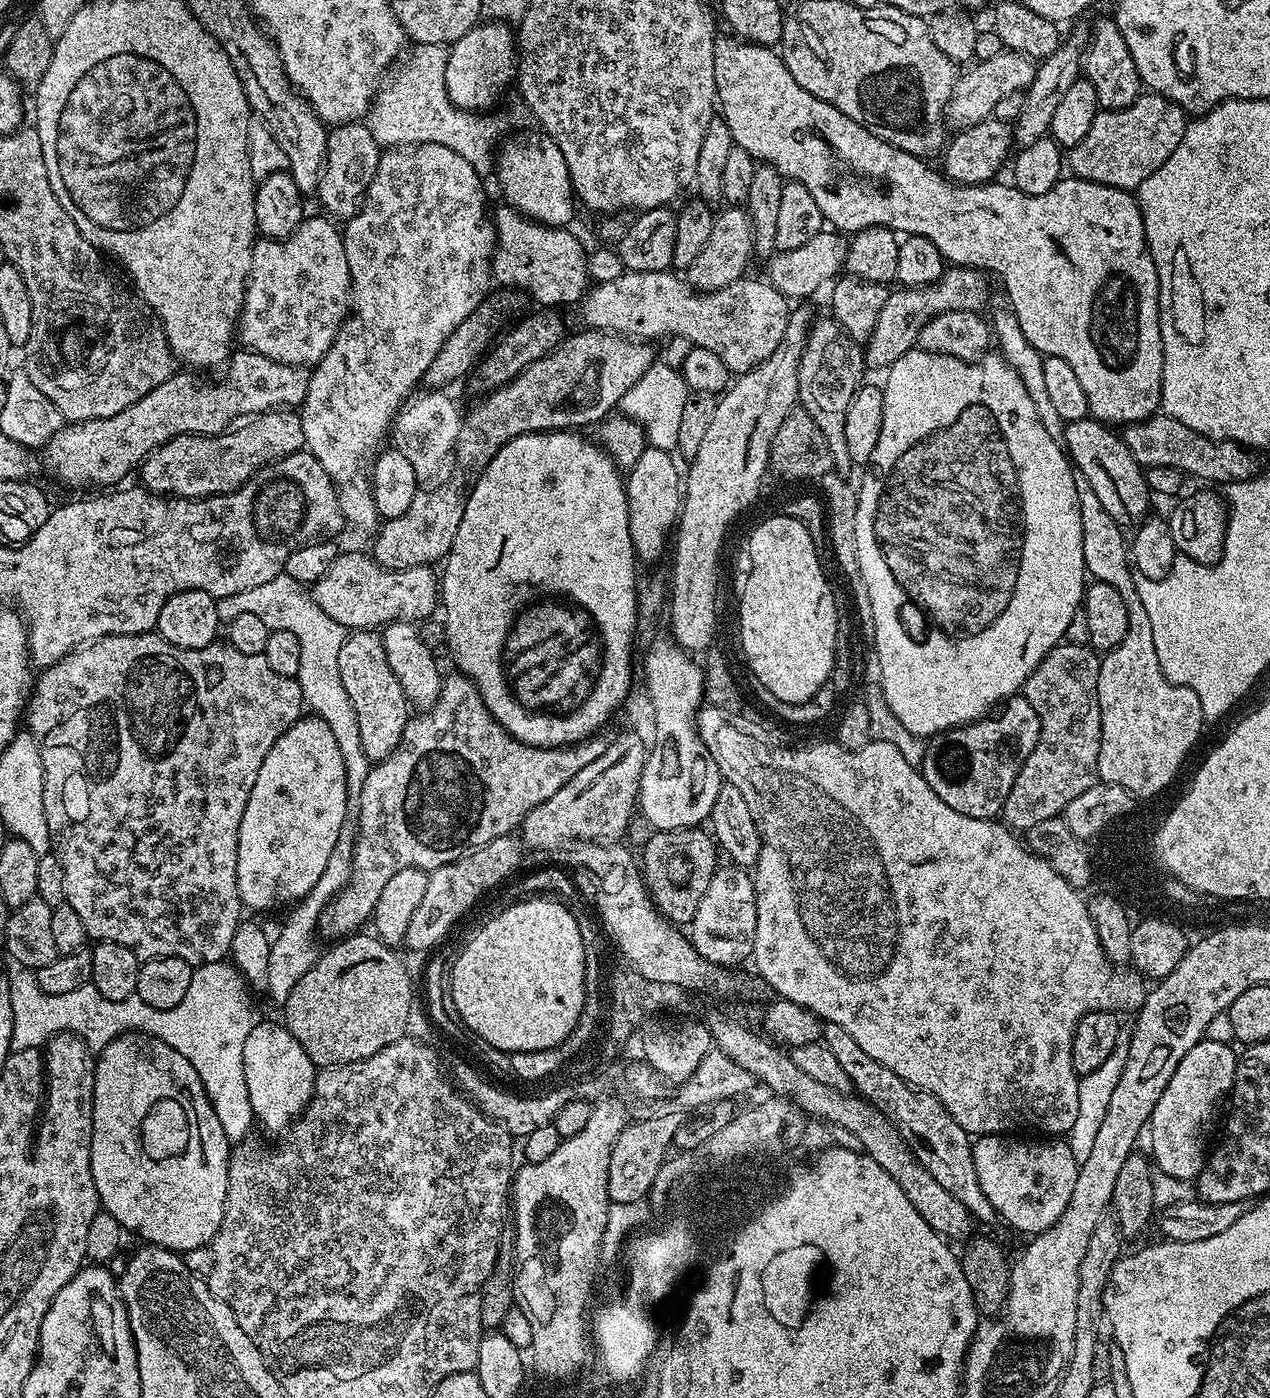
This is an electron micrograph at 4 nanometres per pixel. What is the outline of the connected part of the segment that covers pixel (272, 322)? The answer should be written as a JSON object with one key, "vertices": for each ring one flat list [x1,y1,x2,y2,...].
{"vertices":[[309,215,300,223,298,230,294,230,294,234,290,234,285,240,260,238,252,246,252,269,244,288,238,340,252,352,274,358,274,362,301,366,319,364,350,315,352,279,350,266,346,266,344,237,341,229,327,215,319,215]]}

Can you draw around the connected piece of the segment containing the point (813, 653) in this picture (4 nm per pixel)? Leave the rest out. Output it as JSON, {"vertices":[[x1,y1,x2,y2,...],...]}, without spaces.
{"vertices":[[777,514,769,520,764,520,752,533,748,536,748,560,752,563,752,569,748,572,748,581,744,584,744,593,740,596,740,648,744,651,744,660,747,671,751,672,754,678,758,678,758,682,762,682,766,686,766,690,770,690,775,697,780,698,784,702,790,703,806,703,818,694,818,690,824,684,829,683,832,667,837,667,838,656,836,660,836,651,838,645,836,642,836,618,838,615,837,593,832,592,832,588,828,585,828,580,824,577,824,568,820,565,820,556,816,553,818,548,817,541,812,539,810,530,806,530,806,526,802,526,802,522,798,522,792,516]]}

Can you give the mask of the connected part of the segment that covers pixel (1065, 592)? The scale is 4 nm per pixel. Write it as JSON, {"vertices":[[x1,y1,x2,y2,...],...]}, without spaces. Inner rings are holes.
{"vertices":[[917,346,890,365,886,369,888,381,882,384,884,405,878,446,874,446,874,454,866,465,868,473,864,476,864,485,858,488,858,566,866,586,866,603,872,607,876,664,880,667,878,681,890,710,910,734,919,738,931,738,949,728,982,720,1001,702,1017,695,1046,654,1069,635,1070,618,1081,611,1084,598,1086,569,1082,558,1082,514,1078,490,1074,490,1073,465,1062,444,1046,434,1022,378,1002,355,992,355,985,354,979,360,969,362,946,354,925,352]]}

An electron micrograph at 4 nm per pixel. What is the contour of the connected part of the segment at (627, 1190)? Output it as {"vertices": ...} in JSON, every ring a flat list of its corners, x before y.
{"vertices":[[676,1114,655,1116,649,1120,637,1119,629,1122,622,1134,618,1134,618,1142,614,1142,614,1150,610,1154,608,1198,611,1203,638,1202,649,1195,659,1168,669,1159,668,1148,673,1147,672,1139,680,1122,681,1117]]}

